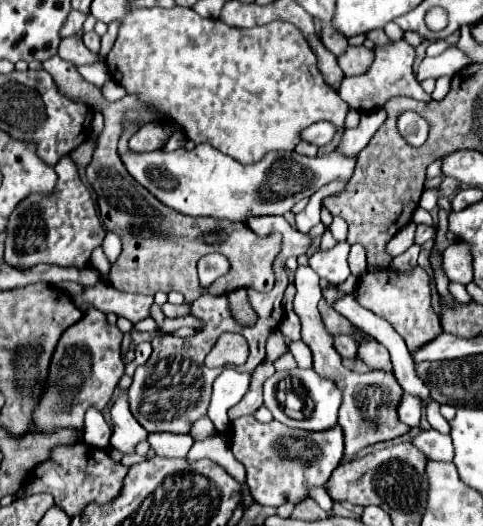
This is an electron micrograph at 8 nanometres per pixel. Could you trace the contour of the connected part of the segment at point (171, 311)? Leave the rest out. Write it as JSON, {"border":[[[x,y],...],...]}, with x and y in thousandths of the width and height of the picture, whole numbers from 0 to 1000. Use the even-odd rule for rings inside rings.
{"border":[[[342,576],[333,587],[337,587],[337,599],[342,599],[342,603],[362,606],[362,603],[387,599],[387,595],[395,591],[395,580],[387,580],[387,576],[379,576],[379,580],[354,580],[354,576]]]}

